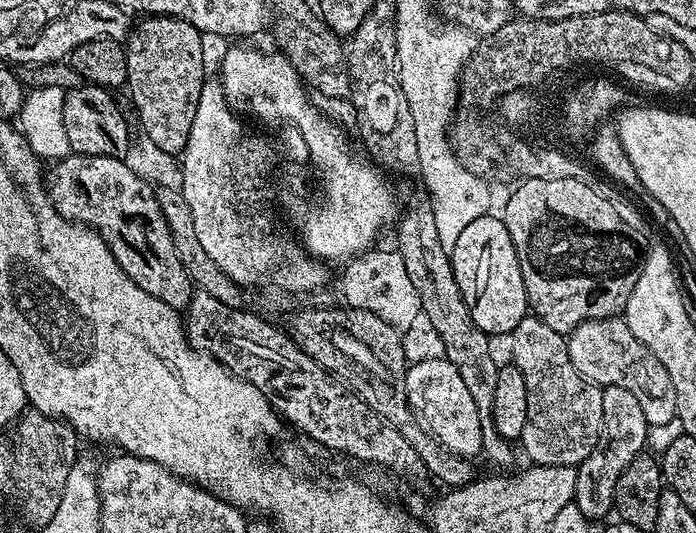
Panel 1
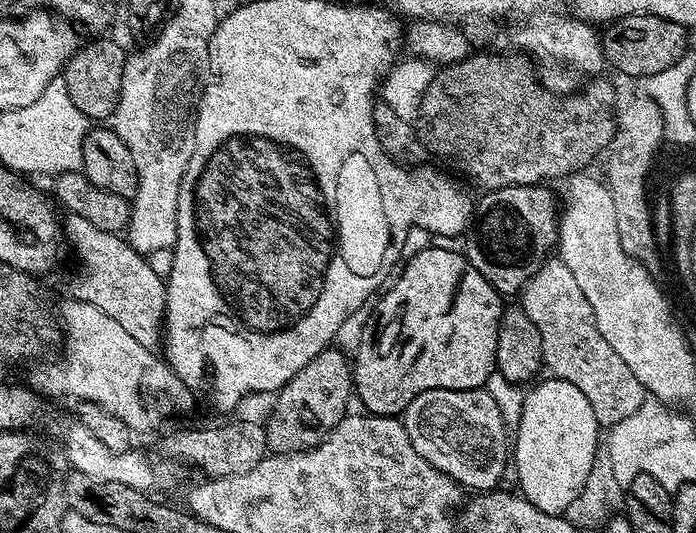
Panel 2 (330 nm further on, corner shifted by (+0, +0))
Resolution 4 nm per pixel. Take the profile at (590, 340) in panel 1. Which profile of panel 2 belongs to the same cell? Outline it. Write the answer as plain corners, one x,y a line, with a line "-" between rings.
545,260
524,285
523,296
522,307
530,314
534,326
538,326
538,334
542,334
547,371
552,371
549,373
555,379
574,382
574,386
586,394
590,406
594,406
594,418
598,418
602,426
616,424
642,406
646,397
642,382
634,378
630,366
626,366
626,362
614,354
610,342
602,338
590,302
586,302
586,294
582,294
582,286
578,286
563,260

